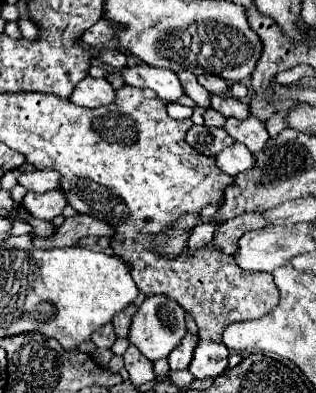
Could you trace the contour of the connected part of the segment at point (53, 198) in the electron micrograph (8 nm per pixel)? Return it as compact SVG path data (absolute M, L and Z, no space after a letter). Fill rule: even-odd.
M55 189L55 191L39 193L39 195L27 193L23 199L23 205L31 211L33 217L53 221L67 207L67 199L65 199L65 193L61 189Z

